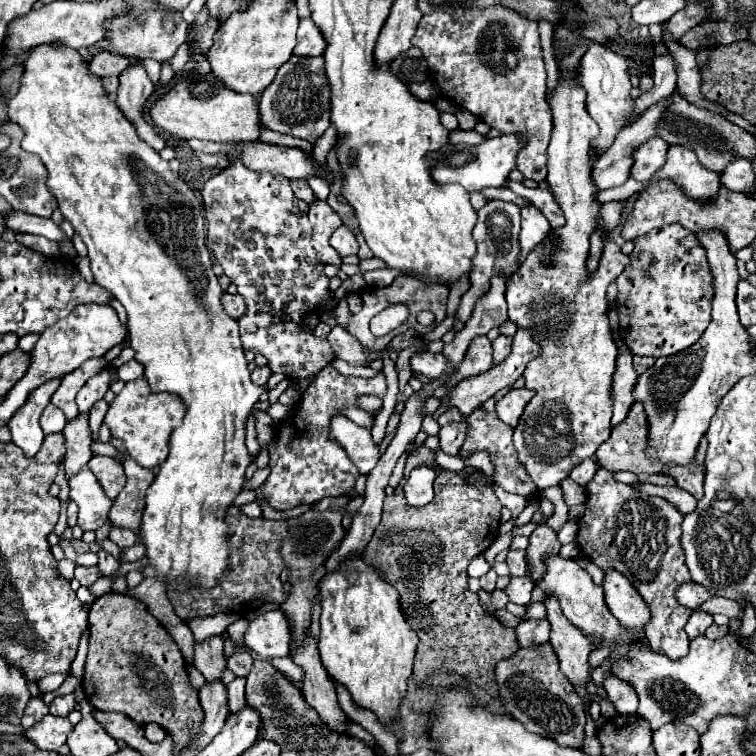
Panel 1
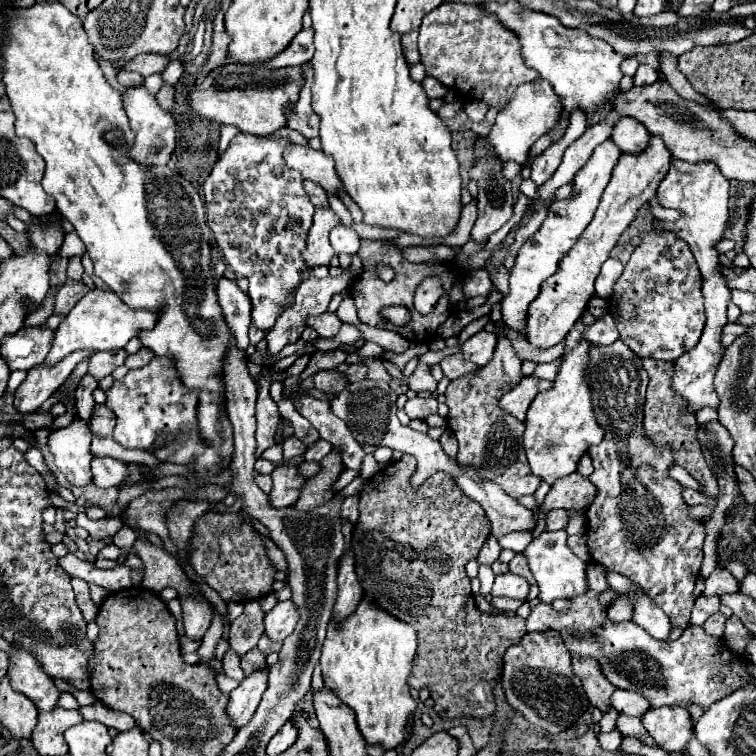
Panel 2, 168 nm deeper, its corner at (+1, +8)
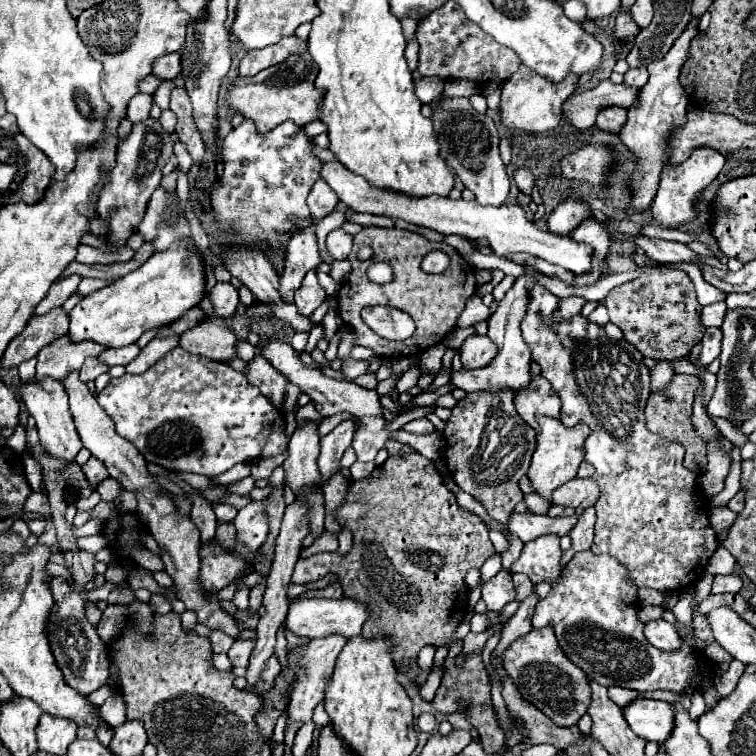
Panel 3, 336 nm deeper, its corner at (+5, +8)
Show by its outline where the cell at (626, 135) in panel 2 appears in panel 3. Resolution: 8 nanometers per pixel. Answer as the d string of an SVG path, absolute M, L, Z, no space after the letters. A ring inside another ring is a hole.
M604 108L600 116L596 116L596 126L604 132L618 134L626 124L626 108Z

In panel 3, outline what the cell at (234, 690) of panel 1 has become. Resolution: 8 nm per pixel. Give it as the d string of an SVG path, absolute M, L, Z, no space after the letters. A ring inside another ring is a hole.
M212 630L208 638L210 638L210 644L212 644L212 650L228 650L234 644L234 638L220 632L220 630Z

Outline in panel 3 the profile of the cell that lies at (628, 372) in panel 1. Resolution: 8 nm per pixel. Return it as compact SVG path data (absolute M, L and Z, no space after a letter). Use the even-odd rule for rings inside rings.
M536 284L536 288L532 288L528 316L524 316L520 328L532 350L532 360L540 364L542 376L552 384L552 390L562 400L562 424L568 426L568 420L574 420L570 426L586 424L590 428L590 436L584 442L584 454L586 462L596 468L592 478L600 486L600 498L594 506L596 536L592 552L612 554L620 564L628 568L630 576L640 588L658 588L660 592L686 588L698 580L698 574L692 572L704 572L704 562L708 562L720 542L714 528L708 526L708 496L700 492L696 476L682 466L684 446L656 436L646 428L644 406L650 396L650 374L648 366L644 364L644 356L626 340L610 340L602 326L586 322L582 314L576 316L576 320L568 320L568 324L546 328L546 324L540 324L538 316L552 316L552 312L556 312L556 304L560 304L560 300Z

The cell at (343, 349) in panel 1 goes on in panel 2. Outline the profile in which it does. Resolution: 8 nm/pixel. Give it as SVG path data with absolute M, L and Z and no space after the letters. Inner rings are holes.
M324 312L324 316L312 316L310 320L306 320L308 326L312 326L320 338L334 338L338 332L340 332L340 318L332 312Z

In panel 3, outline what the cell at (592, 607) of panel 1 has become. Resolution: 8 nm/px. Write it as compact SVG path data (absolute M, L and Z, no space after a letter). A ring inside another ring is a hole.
M540 536L528 544L524 544L524 550L520 558L510 566L510 572L522 572L526 574L534 584L538 582L558 582L560 578L560 558L562 558L562 548L560 548L560 538L558 536Z

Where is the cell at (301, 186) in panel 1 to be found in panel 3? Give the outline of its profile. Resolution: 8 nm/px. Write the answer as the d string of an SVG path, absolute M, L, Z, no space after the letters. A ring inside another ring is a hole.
M318 180L308 194L308 208L310 208L312 218L320 220L320 218L328 216L336 208L336 204L338 204L338 200L336 200L336 194L332 194L332 188L328 188L328 184L324 184L324 180Z

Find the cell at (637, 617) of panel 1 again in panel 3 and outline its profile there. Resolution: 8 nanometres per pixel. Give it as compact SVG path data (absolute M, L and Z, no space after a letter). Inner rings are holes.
M664 620L646 622L644 634L646 634L646 638L654 644L654 648L664 650L664 652L676 652L676 650L680 650L680 646L682 646L682 638L680 638L680 634L676 632L676 628L674 628L672 624L664 622Z

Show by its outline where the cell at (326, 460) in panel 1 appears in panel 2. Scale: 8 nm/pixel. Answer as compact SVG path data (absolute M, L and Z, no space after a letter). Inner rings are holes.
M290 464L290 466L278 466L272 472L272 492L268 494L270 504L274 508L282 508L282 506L292 506L298 498L300 492L306 484L306 478L300 476L298 472L298 464Z

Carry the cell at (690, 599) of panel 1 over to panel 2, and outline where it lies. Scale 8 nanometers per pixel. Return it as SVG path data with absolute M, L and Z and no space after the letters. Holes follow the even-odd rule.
M716 568L706 580L704 580L704 592L706 596L722 596L722 594L732 594L738 590L736 578L724 570L724 568Z

